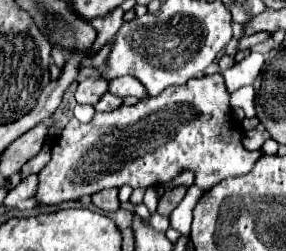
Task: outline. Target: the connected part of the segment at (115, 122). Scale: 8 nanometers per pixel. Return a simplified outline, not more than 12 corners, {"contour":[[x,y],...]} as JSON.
{"contour":[[222,74],[70,118],[40,204],[248,174]]}

